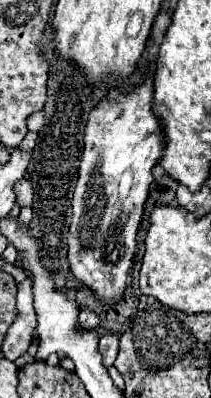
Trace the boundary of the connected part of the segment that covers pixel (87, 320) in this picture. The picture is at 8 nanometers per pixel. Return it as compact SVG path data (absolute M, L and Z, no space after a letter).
M83 306L83 308L81 308L81 314L79 314L79 322L81 322L83 328L97 328L99 316L97 316L93 310L89 310L87 306Z

